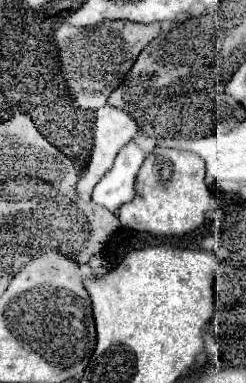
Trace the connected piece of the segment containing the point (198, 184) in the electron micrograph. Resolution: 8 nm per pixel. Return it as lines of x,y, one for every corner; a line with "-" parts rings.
158,148
146,156
140,168
140,180
136,180
136,198
118,210
120,222
126,228
158,236
182,236
194,232
204,224
206,214
216,210
216,200
204,182
206,162
198,154
186,150
164,148
162,154
156,154
156,150

